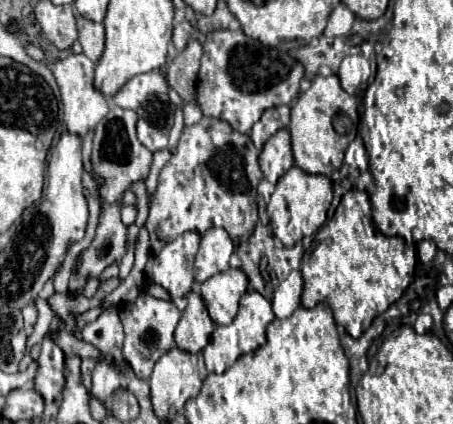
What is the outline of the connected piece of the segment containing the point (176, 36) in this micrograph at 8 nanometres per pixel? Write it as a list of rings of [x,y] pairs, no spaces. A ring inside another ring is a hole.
[[[181,21],[181,23],[175,25],[175,29],[173,29],[173,43],[175,43],[177,51],[185,49],[185,45],[187,45],[187,41],[191,37],[191,31],[193,31],[193,27],[191,27],[189,21]]]

